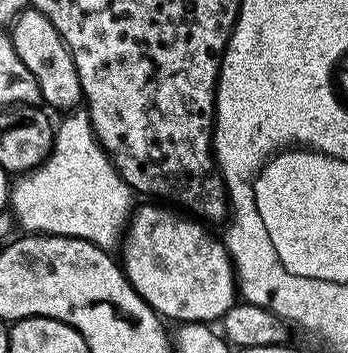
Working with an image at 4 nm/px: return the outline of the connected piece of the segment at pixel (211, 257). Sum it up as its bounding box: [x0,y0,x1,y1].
[120,202,236,321]

